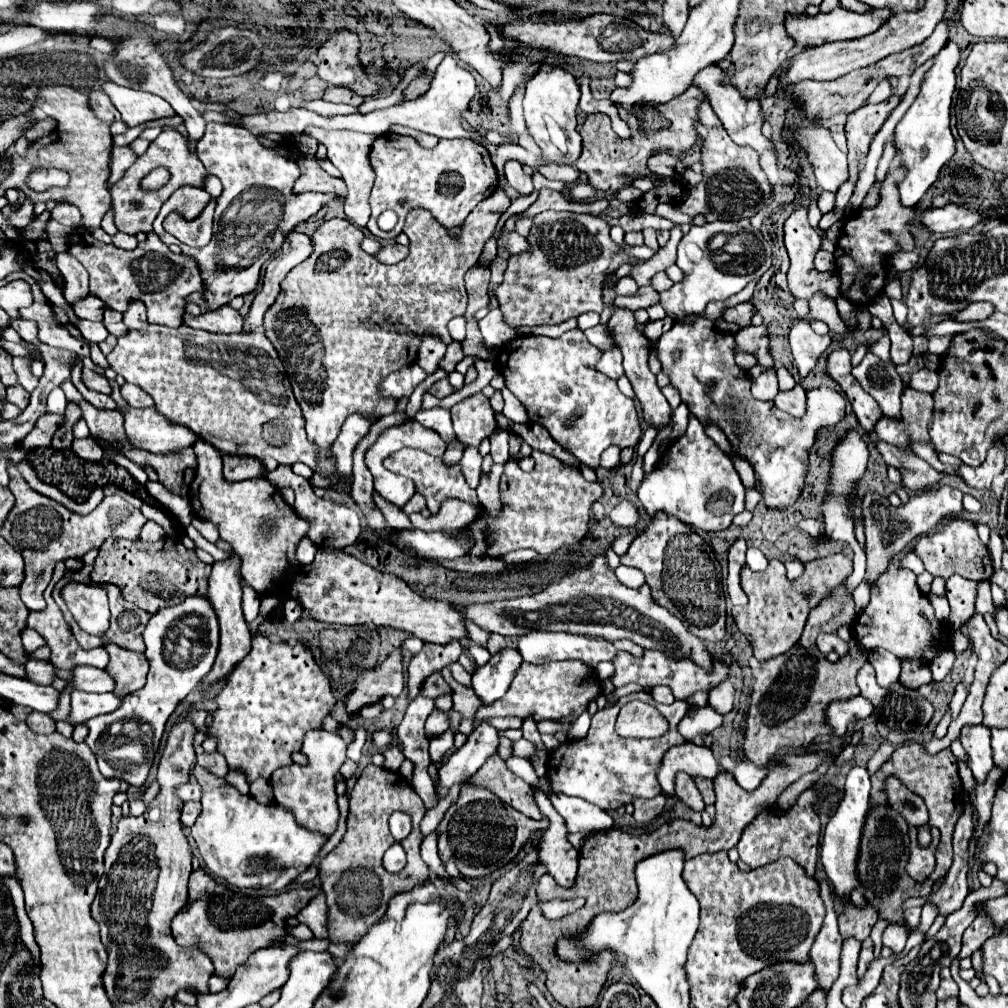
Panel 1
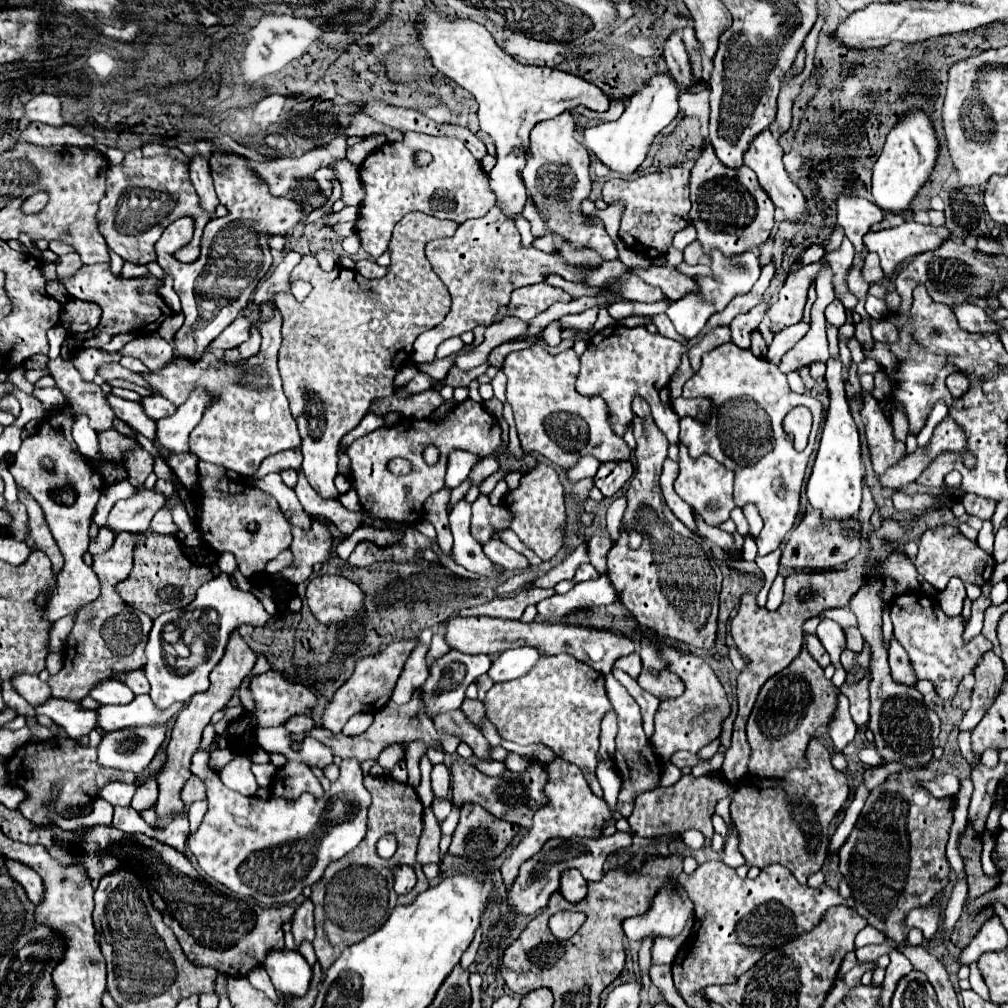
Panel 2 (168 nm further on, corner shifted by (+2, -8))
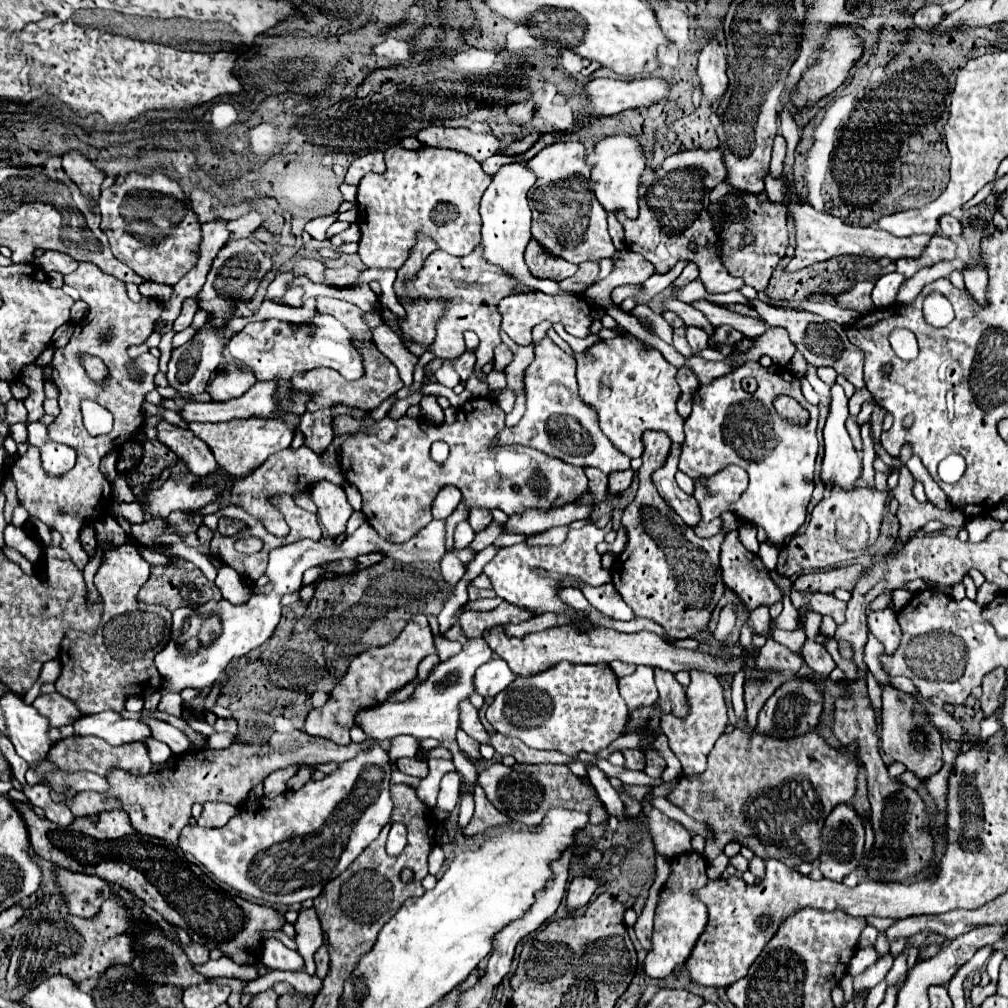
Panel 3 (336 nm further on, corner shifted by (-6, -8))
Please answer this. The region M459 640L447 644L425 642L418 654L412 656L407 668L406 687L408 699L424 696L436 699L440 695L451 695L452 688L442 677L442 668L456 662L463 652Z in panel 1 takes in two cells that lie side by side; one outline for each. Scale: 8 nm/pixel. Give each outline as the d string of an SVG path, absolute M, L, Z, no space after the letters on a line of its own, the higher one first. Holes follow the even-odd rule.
M451 640L447 644L435 644L425 642L418 654L412 656L407 668L406 687L408 699L419 696L419 690L424 679L433 672L456 662L463 652L459 640Z
M440 671L433 672L428 678L424 679L419 690L419 695L432 699L436 699L440 695L451 695L452 693L452 688L442 677Z

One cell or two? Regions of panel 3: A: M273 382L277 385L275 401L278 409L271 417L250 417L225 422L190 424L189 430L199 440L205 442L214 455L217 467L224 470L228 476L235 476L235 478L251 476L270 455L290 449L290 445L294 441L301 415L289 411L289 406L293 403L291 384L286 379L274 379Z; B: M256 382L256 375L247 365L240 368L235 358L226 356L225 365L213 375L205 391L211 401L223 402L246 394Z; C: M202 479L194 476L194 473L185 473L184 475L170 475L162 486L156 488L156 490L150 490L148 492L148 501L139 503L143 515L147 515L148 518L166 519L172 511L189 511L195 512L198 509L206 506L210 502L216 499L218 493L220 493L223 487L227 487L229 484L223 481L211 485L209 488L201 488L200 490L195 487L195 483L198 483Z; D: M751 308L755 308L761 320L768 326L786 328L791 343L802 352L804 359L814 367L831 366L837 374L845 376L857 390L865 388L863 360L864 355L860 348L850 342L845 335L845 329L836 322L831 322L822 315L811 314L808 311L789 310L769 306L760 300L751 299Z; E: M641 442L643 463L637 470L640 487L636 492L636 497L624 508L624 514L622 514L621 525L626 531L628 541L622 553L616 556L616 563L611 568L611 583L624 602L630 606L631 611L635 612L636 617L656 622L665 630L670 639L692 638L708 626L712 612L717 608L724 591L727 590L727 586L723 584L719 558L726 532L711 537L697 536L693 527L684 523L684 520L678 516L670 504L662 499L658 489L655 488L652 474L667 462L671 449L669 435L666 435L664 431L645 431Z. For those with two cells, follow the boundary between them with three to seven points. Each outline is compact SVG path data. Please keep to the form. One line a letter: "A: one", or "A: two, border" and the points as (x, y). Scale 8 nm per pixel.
A: one
B: one
C: one
D: one
E: one

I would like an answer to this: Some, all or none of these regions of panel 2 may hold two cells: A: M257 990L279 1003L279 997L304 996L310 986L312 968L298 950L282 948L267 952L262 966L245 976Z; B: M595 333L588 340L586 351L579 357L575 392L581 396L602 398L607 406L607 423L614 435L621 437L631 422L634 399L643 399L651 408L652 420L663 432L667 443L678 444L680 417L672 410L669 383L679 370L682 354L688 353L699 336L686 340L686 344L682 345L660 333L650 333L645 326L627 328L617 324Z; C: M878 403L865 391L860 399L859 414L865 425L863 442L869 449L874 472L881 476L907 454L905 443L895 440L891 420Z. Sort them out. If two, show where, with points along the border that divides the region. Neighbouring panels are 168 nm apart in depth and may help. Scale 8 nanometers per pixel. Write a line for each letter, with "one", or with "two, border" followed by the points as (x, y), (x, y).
A: two, border (262, 965), (271, 981), (279, 996)
B: one
C: one

